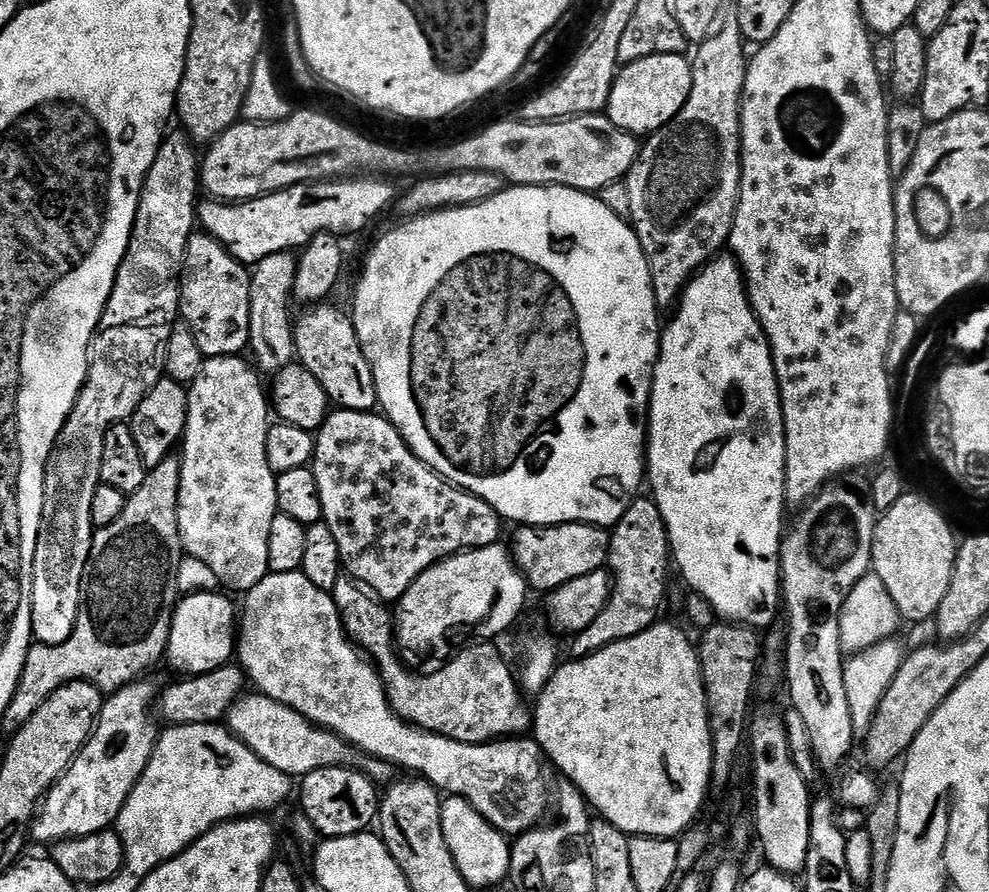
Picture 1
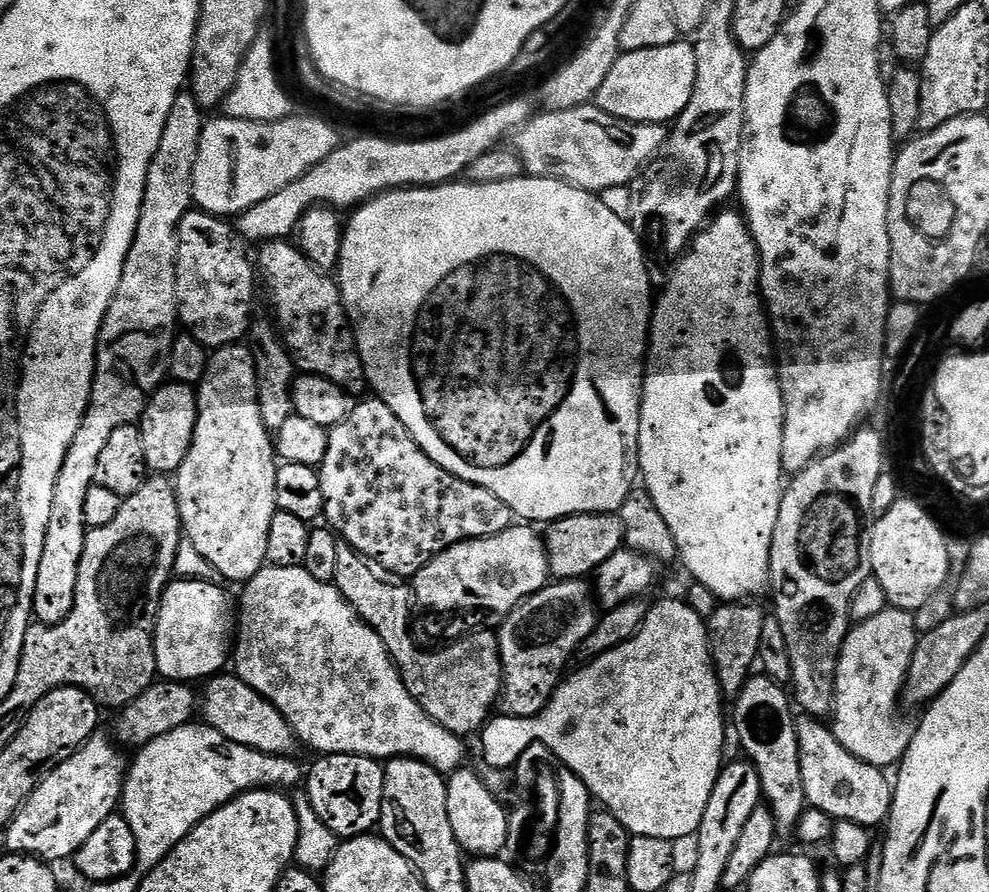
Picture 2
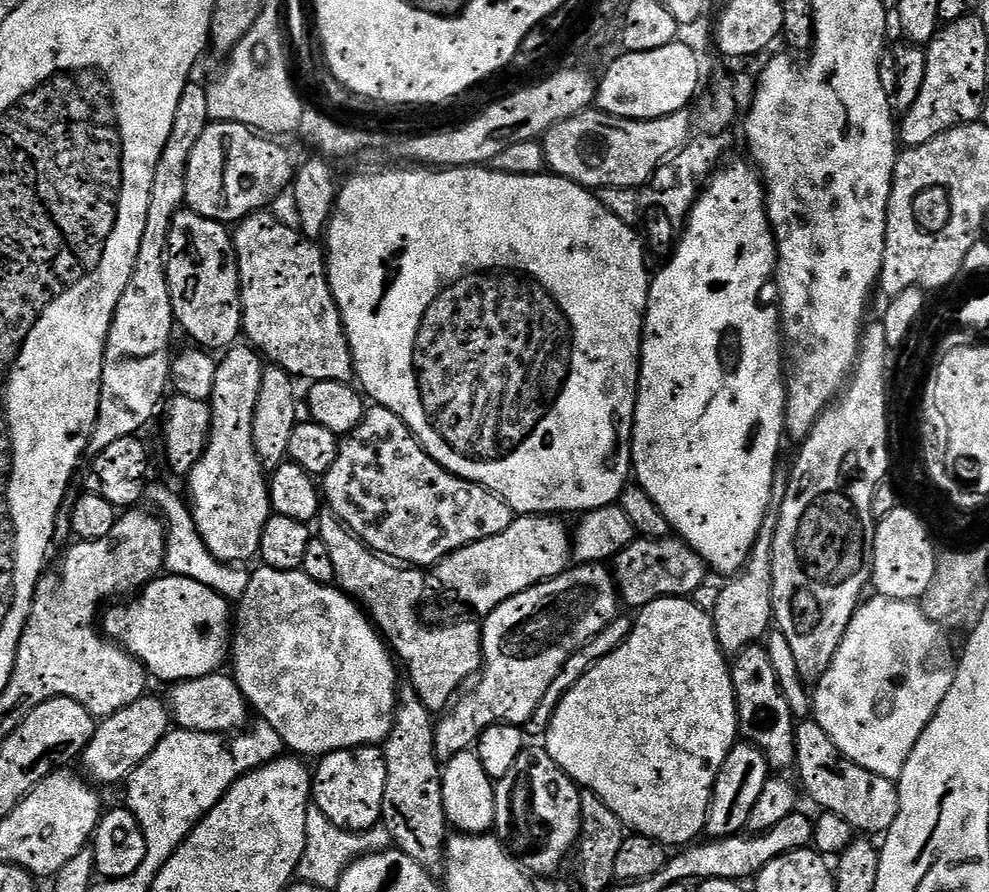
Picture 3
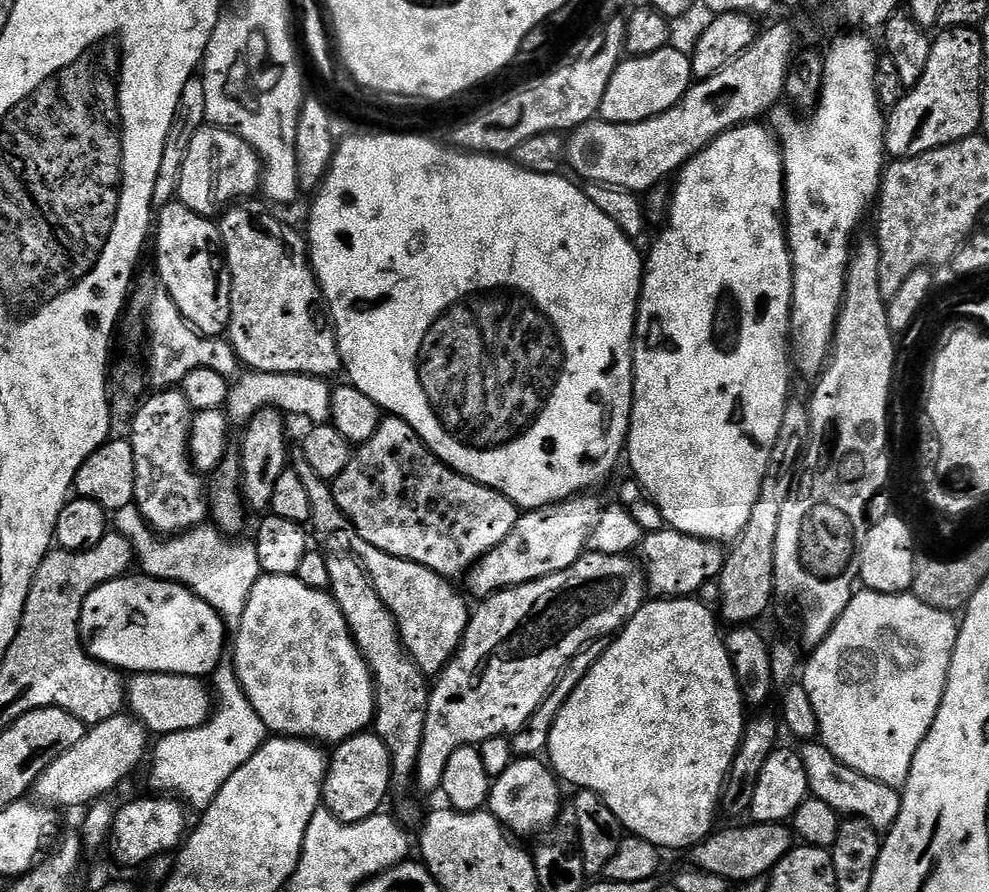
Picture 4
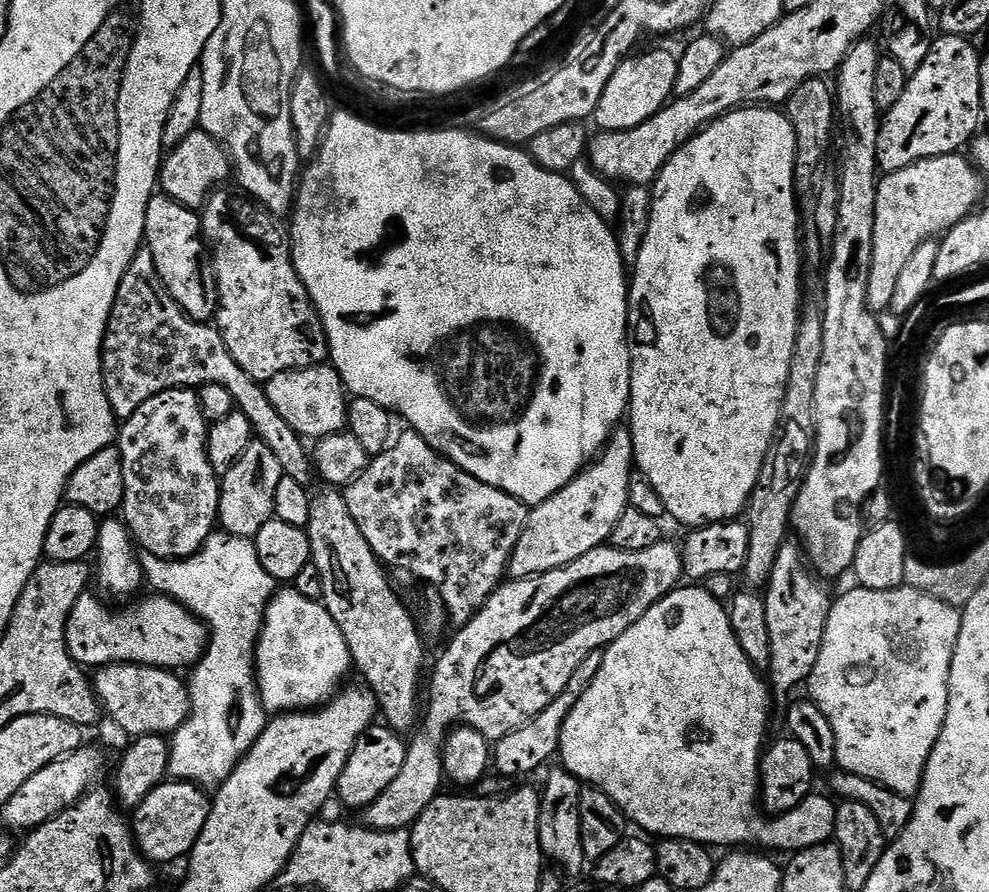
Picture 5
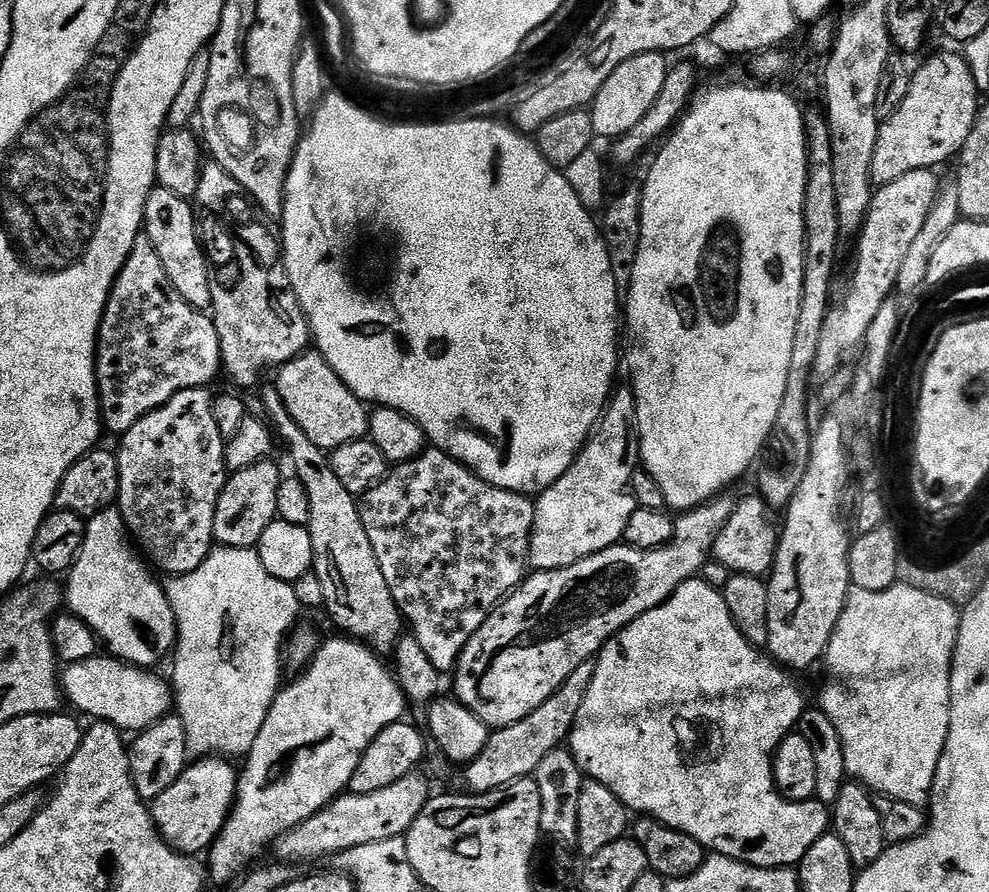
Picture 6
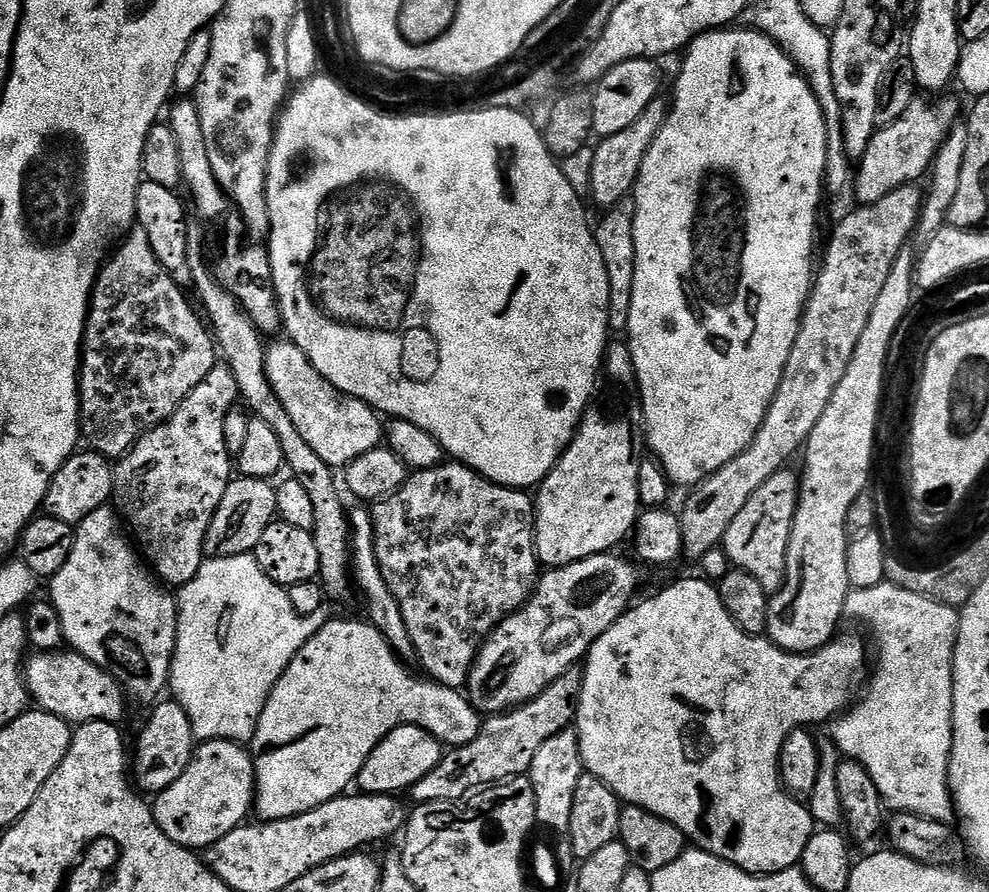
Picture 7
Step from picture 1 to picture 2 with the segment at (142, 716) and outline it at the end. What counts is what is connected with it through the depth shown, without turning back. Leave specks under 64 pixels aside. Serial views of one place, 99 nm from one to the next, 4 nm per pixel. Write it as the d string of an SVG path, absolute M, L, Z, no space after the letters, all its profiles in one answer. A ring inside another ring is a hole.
M103 734L91 736L82 747L73 752L70 758L66 758L66 762L52 769L41 780L39 786L30 794L28 801L20 807L19 814L10 822L7 832L3 833L2 840L8 847L5 849L9 853L34 856L37 860L45 862L71 861L82 846L82 842L86 842L86 838L90 838L90 834L94 834L94 830L98 830L98 826L102 826L102 822L106 822L106 818L121 807L124 777L128 774L130 764L127 759L124 761L117 741L111 735L109 736L103 736Z

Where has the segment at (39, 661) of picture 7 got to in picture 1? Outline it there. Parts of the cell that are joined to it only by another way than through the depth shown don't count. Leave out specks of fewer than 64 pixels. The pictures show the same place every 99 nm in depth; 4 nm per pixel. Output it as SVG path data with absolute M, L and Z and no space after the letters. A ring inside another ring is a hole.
M245 694L232 704L226 717L232 735L270 766L293 778L309 776L319 768L339 768L353 763L354 748L329 728L312 723L289 705L263 694Z

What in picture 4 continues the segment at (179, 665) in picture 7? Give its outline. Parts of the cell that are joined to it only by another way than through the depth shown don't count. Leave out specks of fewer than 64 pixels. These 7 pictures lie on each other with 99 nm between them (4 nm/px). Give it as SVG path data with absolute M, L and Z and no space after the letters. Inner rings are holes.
M135 503L122 506L122 510L111 513L110 524L120 535L125 536L132 547L139 571L154 579L168 580L189 588L203 602L206 602L229 625L240 623L247 599L262 575L258 562L258 550L251 539L233 538L211 522L205 522L182 532L178 536L161 538L153 532L140 517ZM234 674L219 676L215 677L214 711L207 724L159 737L150 756L152 784L156 787L153 789L160 794L175 794L189 809L210 807L218 790L226 786L228 779L243 764L250 762L252 755L270 736L262 718L248 701L238 677Z

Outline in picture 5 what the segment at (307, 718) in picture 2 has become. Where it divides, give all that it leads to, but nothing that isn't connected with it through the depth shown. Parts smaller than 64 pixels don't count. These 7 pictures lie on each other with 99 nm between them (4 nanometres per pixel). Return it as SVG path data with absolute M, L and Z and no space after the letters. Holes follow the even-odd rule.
M295 588L281 589L273 595L256 645L257 684L267 713L283 714L321 707L336 695L345 683L344 675L353 668L346 638L342 638L338 622L330 618L330 610L326 610L321 601L302 598Z

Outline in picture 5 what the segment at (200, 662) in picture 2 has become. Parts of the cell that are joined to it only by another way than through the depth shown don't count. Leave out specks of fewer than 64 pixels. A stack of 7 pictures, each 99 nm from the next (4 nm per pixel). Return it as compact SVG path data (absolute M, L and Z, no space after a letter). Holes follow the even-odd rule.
M86 590L67 619L66 642L72 660L88 670L128 663L169 670L193 667L206 647L203 623L171 597L159 594L149 597L132 609L114 611Z

